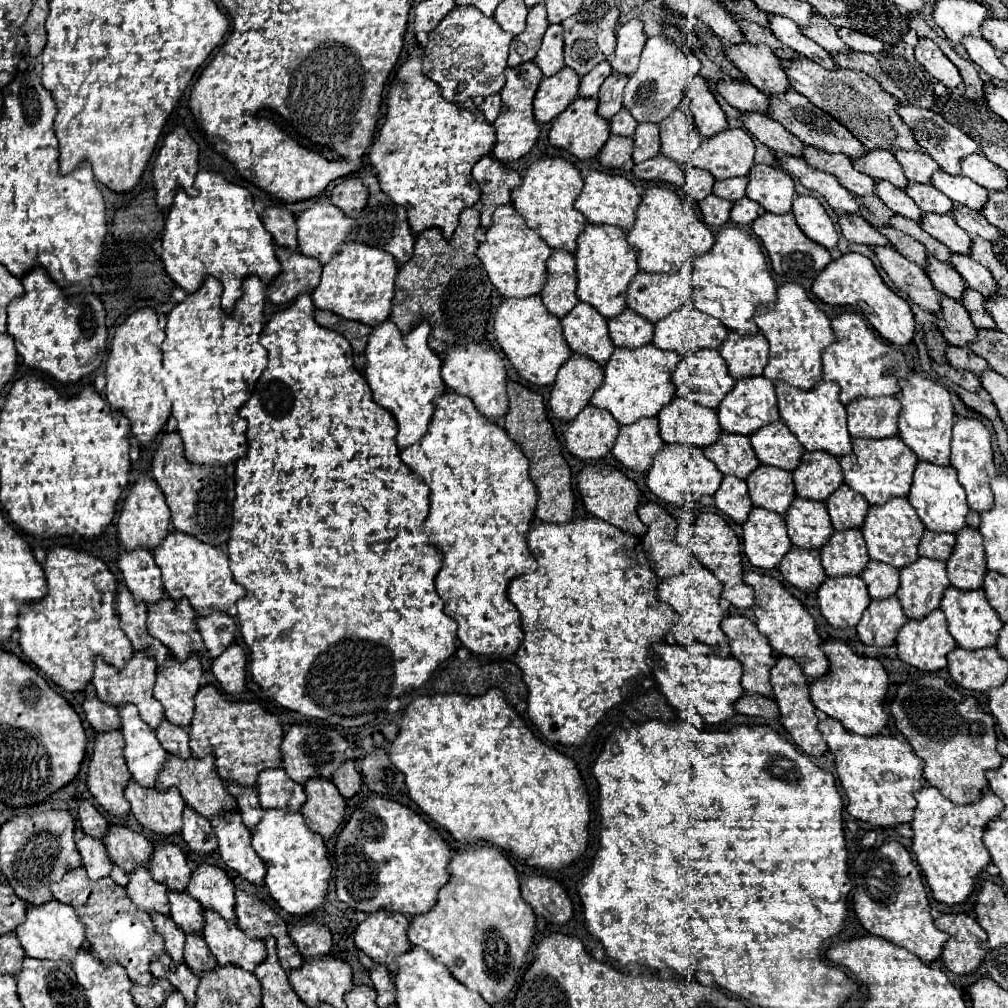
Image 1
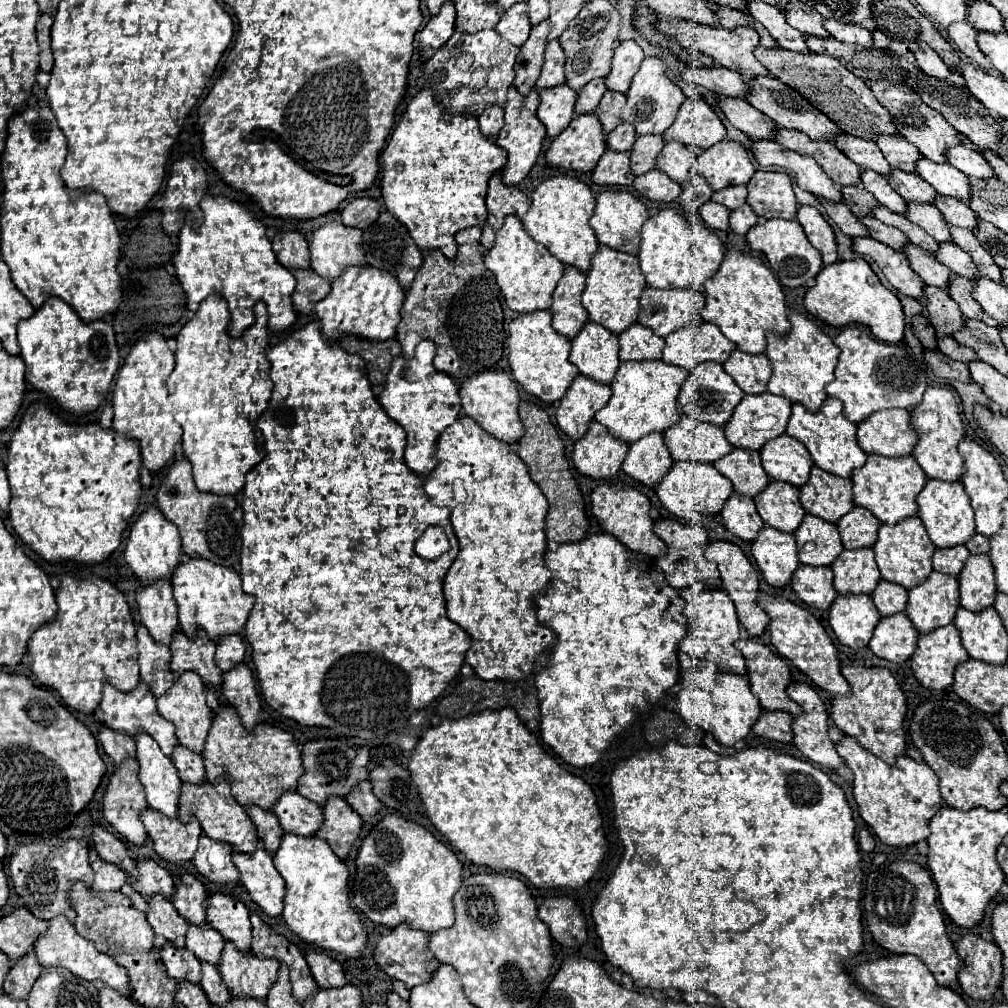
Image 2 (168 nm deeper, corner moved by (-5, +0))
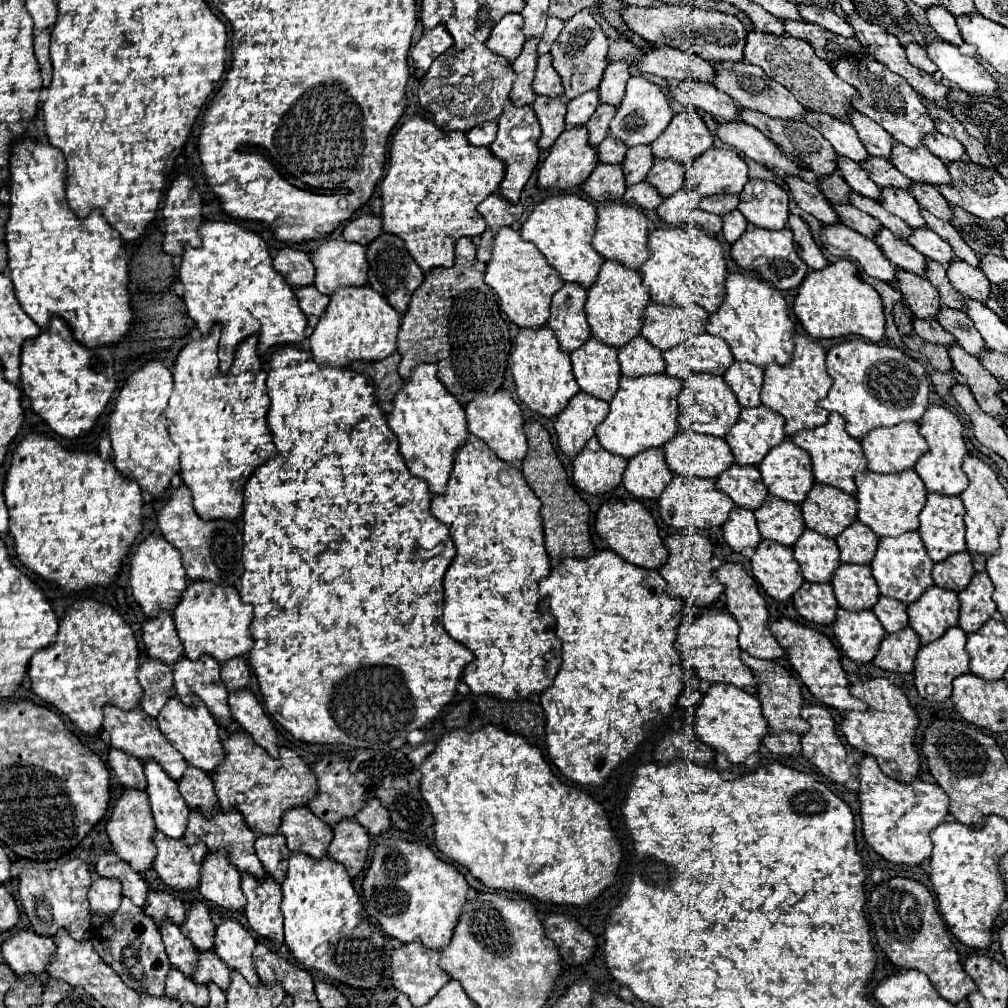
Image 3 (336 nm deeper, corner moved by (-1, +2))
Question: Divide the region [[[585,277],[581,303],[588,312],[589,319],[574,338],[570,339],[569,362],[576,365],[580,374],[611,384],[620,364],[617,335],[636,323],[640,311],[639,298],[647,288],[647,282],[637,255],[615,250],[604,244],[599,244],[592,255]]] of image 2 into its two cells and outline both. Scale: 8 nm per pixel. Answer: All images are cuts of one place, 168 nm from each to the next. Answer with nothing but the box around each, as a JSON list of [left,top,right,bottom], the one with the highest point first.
[[581,244,647,335],[569,319,620,384]]

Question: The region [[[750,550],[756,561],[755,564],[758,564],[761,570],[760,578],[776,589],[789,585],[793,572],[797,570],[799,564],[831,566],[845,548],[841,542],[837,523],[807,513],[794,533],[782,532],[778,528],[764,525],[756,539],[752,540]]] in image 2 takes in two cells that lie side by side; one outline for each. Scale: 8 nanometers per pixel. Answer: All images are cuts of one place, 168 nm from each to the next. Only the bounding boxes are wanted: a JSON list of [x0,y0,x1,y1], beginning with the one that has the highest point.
[[793,514,845,566],[750,525,801,589]]

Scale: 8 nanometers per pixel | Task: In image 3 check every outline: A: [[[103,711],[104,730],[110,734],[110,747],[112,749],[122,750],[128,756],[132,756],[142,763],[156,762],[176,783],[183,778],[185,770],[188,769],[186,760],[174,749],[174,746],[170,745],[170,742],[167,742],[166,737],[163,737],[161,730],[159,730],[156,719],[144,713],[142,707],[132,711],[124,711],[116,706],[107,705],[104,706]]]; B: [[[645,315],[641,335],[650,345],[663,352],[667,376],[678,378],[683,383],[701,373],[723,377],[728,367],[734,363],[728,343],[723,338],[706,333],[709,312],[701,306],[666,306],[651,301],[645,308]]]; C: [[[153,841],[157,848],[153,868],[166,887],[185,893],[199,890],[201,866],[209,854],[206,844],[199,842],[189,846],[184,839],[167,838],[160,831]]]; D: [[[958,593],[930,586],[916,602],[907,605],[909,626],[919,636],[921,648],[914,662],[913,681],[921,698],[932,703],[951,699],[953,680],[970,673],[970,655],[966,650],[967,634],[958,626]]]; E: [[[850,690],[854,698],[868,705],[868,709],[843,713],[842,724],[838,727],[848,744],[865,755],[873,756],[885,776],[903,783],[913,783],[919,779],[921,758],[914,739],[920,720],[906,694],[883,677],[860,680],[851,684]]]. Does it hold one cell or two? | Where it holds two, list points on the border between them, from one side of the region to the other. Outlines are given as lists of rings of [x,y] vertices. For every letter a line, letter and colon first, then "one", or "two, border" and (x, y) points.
A: one
B: two, border (705, 333), (689, 337), (663, 353)
C: one
D: two, border (957, 626), (950, 627), (936, 640), (921, 646)
E: one

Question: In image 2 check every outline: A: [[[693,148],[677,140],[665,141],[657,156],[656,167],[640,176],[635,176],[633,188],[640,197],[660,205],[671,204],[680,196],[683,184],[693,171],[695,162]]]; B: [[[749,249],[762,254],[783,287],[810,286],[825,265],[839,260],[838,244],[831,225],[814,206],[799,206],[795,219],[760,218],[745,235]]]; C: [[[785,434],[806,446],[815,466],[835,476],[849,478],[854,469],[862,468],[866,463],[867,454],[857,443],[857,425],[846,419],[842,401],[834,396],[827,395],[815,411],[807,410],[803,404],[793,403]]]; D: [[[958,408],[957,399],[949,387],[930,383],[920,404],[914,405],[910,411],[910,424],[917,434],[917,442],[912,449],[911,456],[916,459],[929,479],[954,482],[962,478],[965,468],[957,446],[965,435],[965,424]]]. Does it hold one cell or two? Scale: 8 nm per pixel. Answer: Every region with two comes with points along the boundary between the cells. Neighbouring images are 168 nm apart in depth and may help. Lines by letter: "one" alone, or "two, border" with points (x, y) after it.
A: two, border (656, 167), (669, 177), (682, 185)
B: two, border (795, 218), (803, 229), (809, 243), (821, 256), (824, 265)
C: one
D: one

